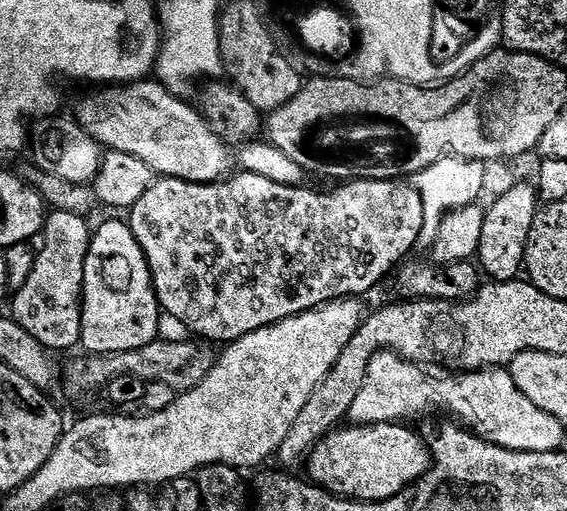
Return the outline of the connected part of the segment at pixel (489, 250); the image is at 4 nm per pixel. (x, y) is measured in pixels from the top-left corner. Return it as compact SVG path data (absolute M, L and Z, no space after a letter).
M530 182L527 183L513 184L504 195L496 197L491 208L486 208L481 225L477 263L488 280L508 283L510 279L519 279L524 270L523 254L527 248L529 229L540 206L536 188Z

